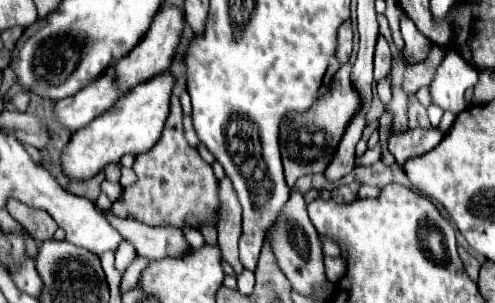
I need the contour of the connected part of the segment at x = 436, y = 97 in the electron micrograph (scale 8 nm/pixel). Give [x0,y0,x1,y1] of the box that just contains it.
[429,48,479,114]

